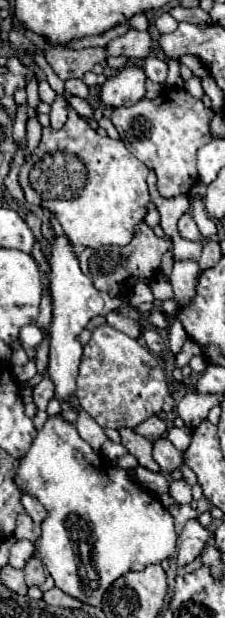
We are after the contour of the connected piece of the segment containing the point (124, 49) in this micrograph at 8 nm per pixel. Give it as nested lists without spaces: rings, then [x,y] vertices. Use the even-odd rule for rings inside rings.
[[[130,29],[126,35],[112,39],[106,45],[106,51],[110,57],[126,55],[130,59],[144,59],[150,51],[150,35],[148,35],[148,31]]]

